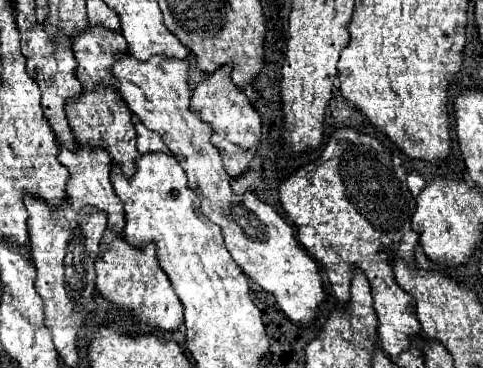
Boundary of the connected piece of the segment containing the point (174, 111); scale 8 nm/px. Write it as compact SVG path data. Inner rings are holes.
M125 51L115 57L113 77L117 81L117 91L123 95L129 109L147 129L161 135L165 145L185 169L191 189L201 199L201 211L223 229L225 247L235 263L245 271L245 275L259 283L263 291L275 295L277 305L293 323L311 323L325 297L319 267L307 251L301 249L291 225L273 207L259 201L253 191L239 195L231 189L231 177L223 169L219 149L209 141L211 125L203 123L199 113L189 105L189 57L175 59L153 55L147 61L139 61Z

